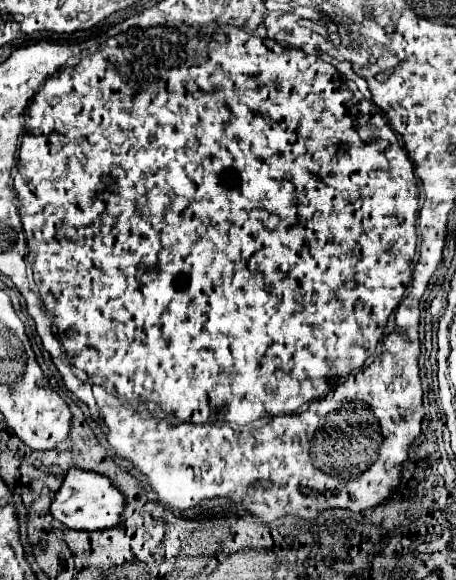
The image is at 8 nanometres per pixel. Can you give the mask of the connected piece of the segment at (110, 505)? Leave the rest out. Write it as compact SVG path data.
M69 469L61 489L57 491L51 503L51 515L61 521L69 529L109 529L115 527L123 519L123 511L127 509L125 495L111 483L111 479L103 477L101 473L83 471L83 469Z

